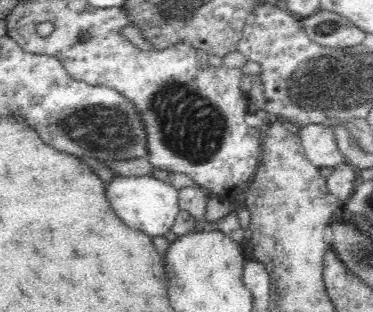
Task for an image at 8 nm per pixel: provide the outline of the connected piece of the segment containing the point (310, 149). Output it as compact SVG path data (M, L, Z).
M306 124L300 127L300 137L306 158L313 167L335 169L344 163L331 124Z

